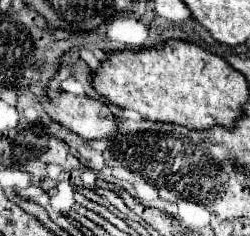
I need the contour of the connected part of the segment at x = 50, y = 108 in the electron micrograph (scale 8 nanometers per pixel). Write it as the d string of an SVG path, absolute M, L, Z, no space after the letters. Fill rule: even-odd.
M59 93L57 97L45 101L45 111L53 117L53 121L83 139L109 137L119 125L119 119L113 117L107 103L71 93Z

